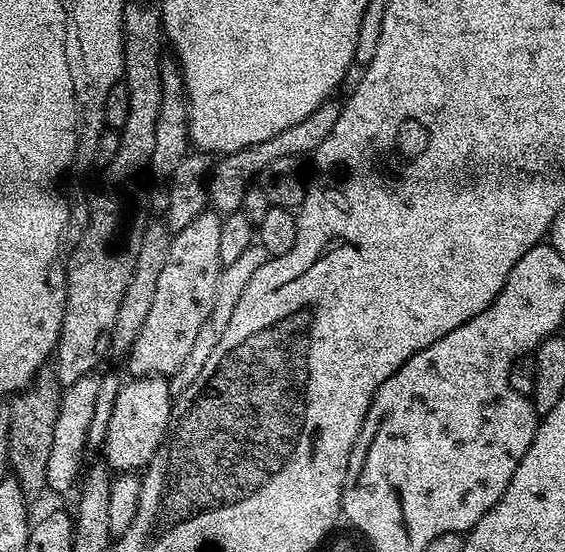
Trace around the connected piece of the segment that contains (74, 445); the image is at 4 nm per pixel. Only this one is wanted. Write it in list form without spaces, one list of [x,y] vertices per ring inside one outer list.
[[[98,371],[85,374],[85,378],[77,378],[77,382],[66,385],[62,389],[63,397],[57,400],[59,413],[57,422],[53,426],[53,447],[49,453],[49,463],[45,469],[47,487],[52,493],[67,492],[80,483],[81,473],[84,471],[83,451],[88,451],[87,435],[89,422],[92,421],[93,410],[100,393],[102,375]]]

